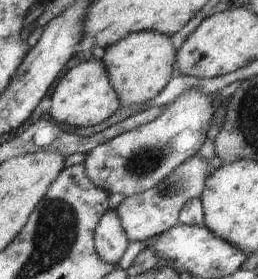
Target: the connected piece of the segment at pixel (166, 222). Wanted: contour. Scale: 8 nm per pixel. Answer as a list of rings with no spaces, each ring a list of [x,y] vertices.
[[[199,153],[193,154],[187,161],[177,166],[170,175],[163,178],[151,189],[124,198],[116,212],[120,217],[124,232],[130,241],[148,241],[159,234],[170,230],[179,224],[179,212],[184,204],[199,197],[205,187],[205,182],[217,168],[208,164],[207,159]]]

